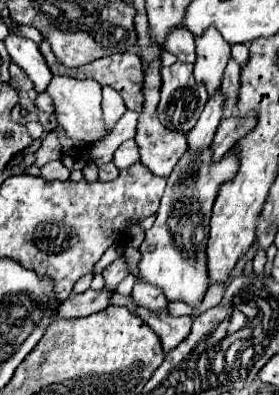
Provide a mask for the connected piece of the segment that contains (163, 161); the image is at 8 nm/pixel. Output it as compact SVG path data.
M155 61L151 63L149 71L145 73L145 83L143 83L143 95L145 95L145 103L143 103L143 113L139 115L139 125L137 125L137 145L139 145L139 153L141 153L141 163L145 167L149 167L155 175L161 175L161 177L167 177L175 163L181 159L181 155L187 151L187 143L185 143L185 135L177 133L177 131L169 131L165 129L159 119L157 119L157 113L155 113L155 107L157 107L157 101L159 101L159 89L161 89L161 75L159 75L159 69L161 69L161 61Z

